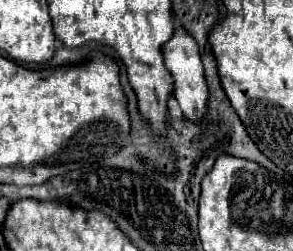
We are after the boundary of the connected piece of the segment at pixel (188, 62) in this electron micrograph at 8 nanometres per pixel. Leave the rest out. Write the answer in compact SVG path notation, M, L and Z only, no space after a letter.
M180 26L174 30L172 38L166 42L166 46L162 48L162 56L164 56L164 64L168 68L168 72L174 78L174 96L184 112L184 116L192 122L200 120L206 114L206 98L208 98L208 88L206 88L206 80L204 80L204 68L200 62L200 54L198 54L198 44L196 40Z

